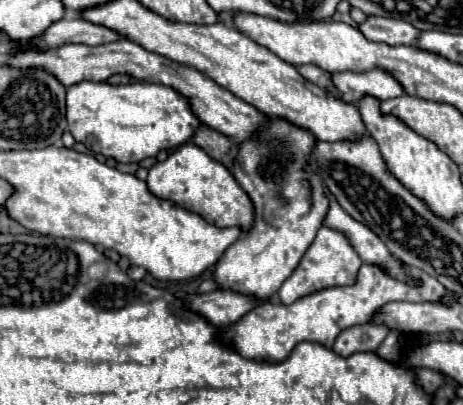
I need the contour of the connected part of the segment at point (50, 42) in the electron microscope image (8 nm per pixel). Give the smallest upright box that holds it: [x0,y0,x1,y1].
[22,16,126,48]

